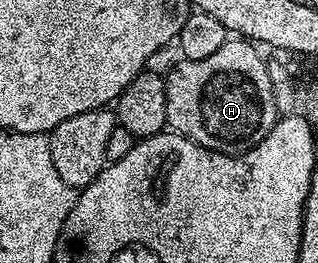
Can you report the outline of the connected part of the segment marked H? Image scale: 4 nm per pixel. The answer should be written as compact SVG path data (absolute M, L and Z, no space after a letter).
M240 37L226 38L223 45L219 45L219 50L211 53L211 57L200 59L199 61L191 61L187 58L182 58L181 63L174 65L165 75L165 88L167 89L167 127L170 131L176 131L177 134L187 137L191 141L195 141L199 146L206 147L209 151L217 151L220 155L240 155L243 151L250 151L259 141L263 141L263 137L267 137L267 133L271 133L271 129L277 124L279 114L275 105L274 94L271 91L271 79L268 76L268 65L266 56L261 56L248 39Z

